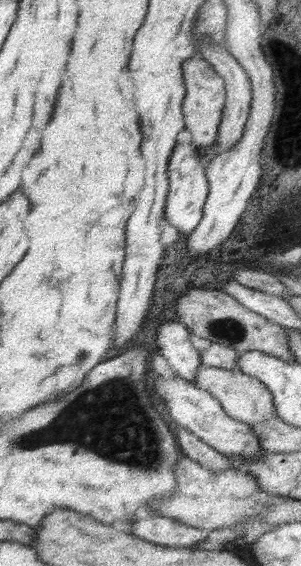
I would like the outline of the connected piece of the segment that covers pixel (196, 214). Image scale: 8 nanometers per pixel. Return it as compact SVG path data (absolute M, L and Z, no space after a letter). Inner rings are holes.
M178 143L168 161L169 191L165 204L165 214L176 230L188 236L198 226L203 216L203 206L209 191L205 165L194 144Z

